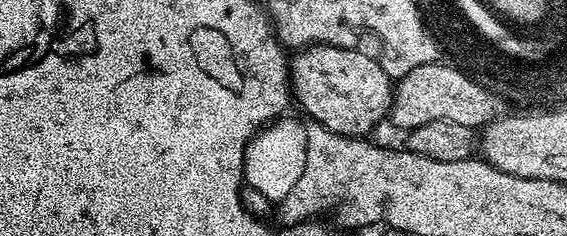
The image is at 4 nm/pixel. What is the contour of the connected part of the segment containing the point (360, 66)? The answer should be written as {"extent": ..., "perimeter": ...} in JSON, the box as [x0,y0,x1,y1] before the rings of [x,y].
{"extent":[289,44,395,138],"perimeter":[[[312,44],[295,51],[289,66],[293,99],[311,116],[309,119],[313,123],[323,124],[325,128],[341,136],[366,138],[381,120],[387,119],[390,105],[394,102],[395,85],[392,83],[392,77],[375,60],[368,58],[368,54],[360,54],[354,48]]]}

